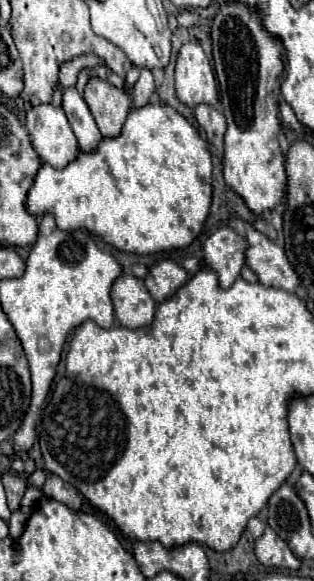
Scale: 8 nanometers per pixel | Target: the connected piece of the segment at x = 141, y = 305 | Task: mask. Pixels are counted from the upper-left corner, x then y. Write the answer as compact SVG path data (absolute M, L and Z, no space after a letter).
M122 274L112 286L116 318L126 328L146 328L152 324L156 302L144 282L132 274Z

